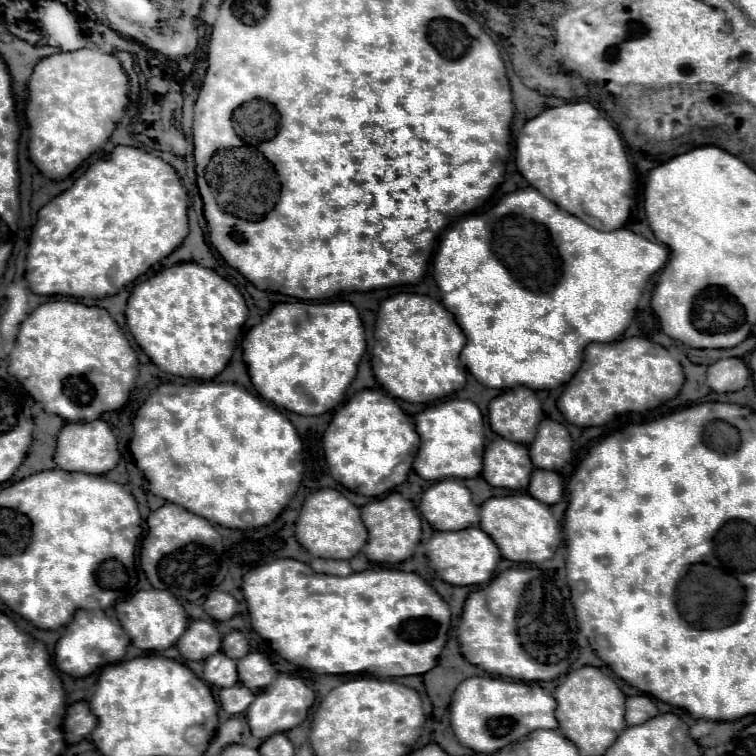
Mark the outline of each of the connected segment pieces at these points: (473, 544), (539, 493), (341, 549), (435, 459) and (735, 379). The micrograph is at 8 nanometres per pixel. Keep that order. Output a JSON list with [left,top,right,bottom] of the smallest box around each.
[[426,527,500,585],[528,469,562,505],[295,489,368,561],[414,401,484,481],[706,359,750,393]]

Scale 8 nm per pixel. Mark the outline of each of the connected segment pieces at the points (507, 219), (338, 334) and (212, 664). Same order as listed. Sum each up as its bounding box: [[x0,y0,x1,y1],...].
[[434,187,668,391],[242,301,366,415],[202,651,238,687]]

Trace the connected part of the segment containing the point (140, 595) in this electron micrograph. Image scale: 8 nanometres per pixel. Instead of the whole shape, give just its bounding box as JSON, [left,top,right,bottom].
[116,589,188,651]

